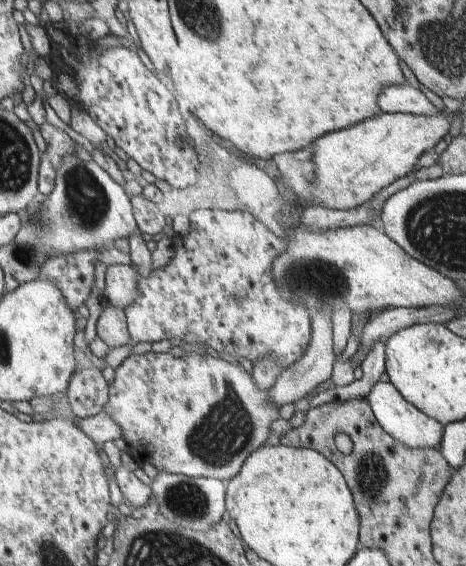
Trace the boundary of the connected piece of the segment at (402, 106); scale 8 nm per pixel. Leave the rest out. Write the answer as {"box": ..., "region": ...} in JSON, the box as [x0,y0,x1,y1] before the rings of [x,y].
{"box":[379,82,438,114],"region":[[[408,82],[390,84],[379,97],[381,113],[436,114],[438,108],[430,98]]]}

